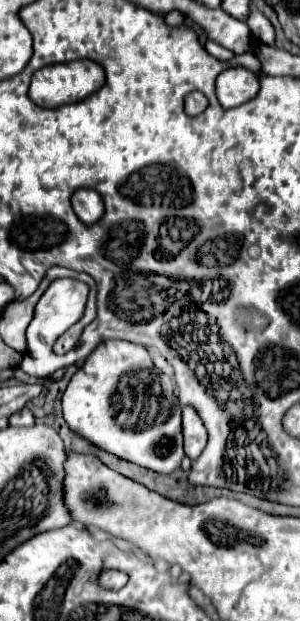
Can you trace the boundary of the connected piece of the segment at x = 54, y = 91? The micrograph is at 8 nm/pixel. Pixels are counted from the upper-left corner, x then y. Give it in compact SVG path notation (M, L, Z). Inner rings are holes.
M90 59L70 61L70 63L58 63L58 65L48 65L42 67L40 71L34 73L32 87L30 87L30 99L46 109L54 109L60 105L68 105L74 101L82 101L98 91L104 84L105 73L101 65L96 65Z

